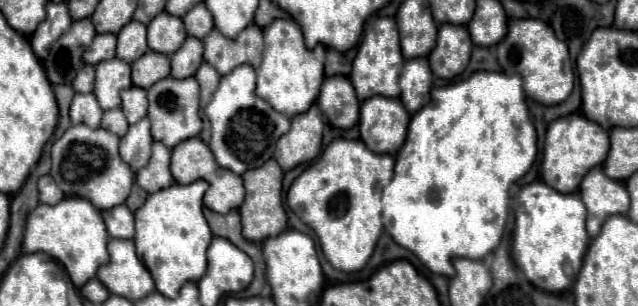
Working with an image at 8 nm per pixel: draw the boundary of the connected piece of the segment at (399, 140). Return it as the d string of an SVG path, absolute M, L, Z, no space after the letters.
M376 95L360 105L360 137L370 151L396 155L406 139L410 113L400 99Z

